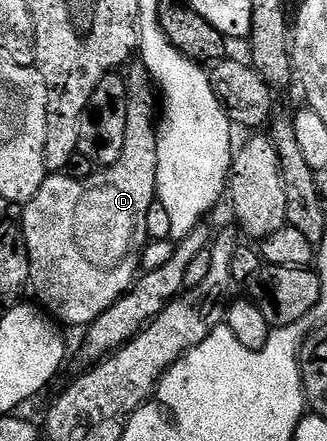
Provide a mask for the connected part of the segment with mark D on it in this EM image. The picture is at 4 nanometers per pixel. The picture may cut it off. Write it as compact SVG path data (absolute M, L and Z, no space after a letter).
M133 62L128 65L125 85L129 99L127 134L123 137L125 145L119 162L94 171L85 180L73 180L66 174L46 175L43 186L39 186L35 198L24 205L22 212L25 213L19 216L29 256L31 292L33 288L36 303L62 325L88 327L133 287L142 271L140 255L149 240L147 213L157 200L159 112L153 109L155 81L144 64Z

